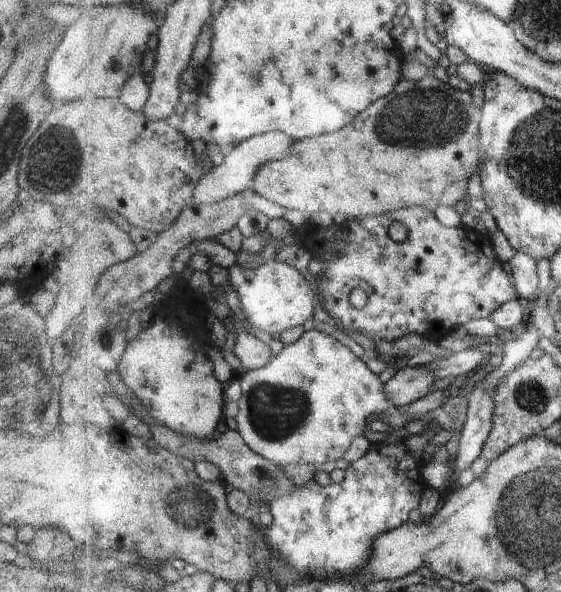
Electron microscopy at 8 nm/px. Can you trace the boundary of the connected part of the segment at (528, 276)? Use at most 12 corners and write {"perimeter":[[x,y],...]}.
{"perimeter":[[519,251],[510,262],[521,300],[537,301],[538,260]]}

